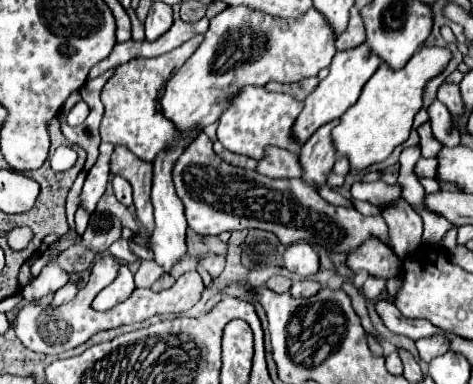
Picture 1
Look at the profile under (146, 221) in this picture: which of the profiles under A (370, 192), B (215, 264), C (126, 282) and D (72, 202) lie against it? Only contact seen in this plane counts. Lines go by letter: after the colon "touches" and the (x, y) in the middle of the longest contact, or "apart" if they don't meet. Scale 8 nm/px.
A: apart
B: apart
C: apart
D: apart

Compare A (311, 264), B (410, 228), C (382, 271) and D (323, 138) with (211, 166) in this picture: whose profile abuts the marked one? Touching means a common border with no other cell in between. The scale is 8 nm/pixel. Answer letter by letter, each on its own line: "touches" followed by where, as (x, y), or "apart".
A: touches (299, 241)
B: touches (387, 228)
C: touches (368, 240)
D: touches (307, 182)

